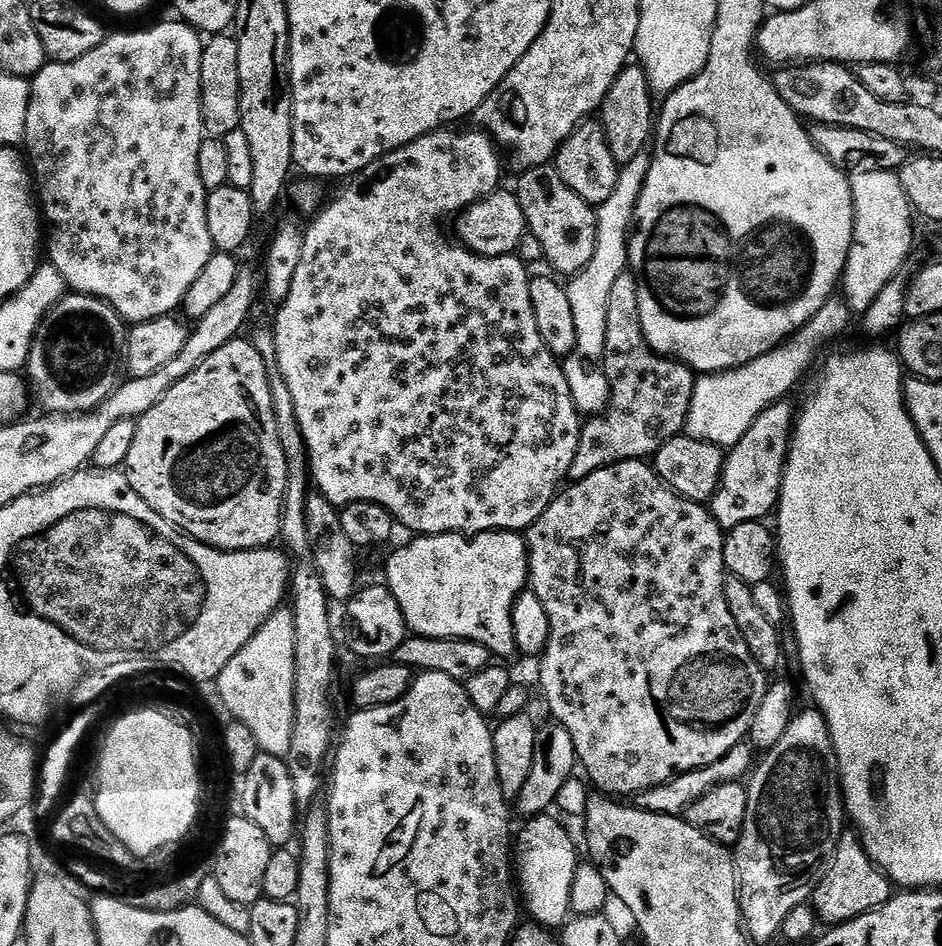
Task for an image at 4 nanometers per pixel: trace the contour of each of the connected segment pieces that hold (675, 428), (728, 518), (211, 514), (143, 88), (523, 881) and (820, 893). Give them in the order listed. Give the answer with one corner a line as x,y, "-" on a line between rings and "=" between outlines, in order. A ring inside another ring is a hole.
625,270
618,274
610,299
606,301
606,342
604,343
604,373
610,382
610,398
603,412
589,415
583,421
578,442
578,454
570,466
567,479
575,482
594,474
594,470
617,464
623,460
644,460
655,457
657,450
670,438
681,435
688,422
688,412
692,409
694,386
698,376
686,364
671,356
659,356
644,337
640,311
638,310
637,273
=
791,399
779,400
772,404
742,434
737,444
732,445
730,451
724,457
724,472
720,476
720,488
711,498
710,511
713,518
719,522
720,527
727,530
734,526
742,526
746,522
767,521
775,513
780,502
780,487
784,481
784,468
788,465
788,448
792,444
792,429
798,415
797,405
791,404
=
237,338
214,350
186,378
170,386
161,403
136,421
126,475
133,490
166,522
211,548
248,552
280,540
288,463
278,436
266,362
262,362
262,354
258,354
251,339
=
175,23
156,24
141,32
105,35
100,45
90,50
90,54
82,54
82,58
74,62
45,63
42,71
30,80
32,97
26,110
22,148
34,177
42,220
46,225
47,259
56,267
58,274
62,274
65,285
73,293
105,300
132,326
159,316
173,315
183,305
190,286
198,282
198,274
206,270
206,262
210,262
214,251
210,226
206,226
209,192
202,186
202,178
198,178
198,150
202,150
202,142
206,139
202,114
202,54
205,41
191,24
=
552,814
531,817
524,829
519,829
518,839
514,844
514,868
518,873
518,892
522,897
523,907
535,923
549,930
563,929
570,916
570,886
574,886
574,874
578,867
576,844
572,836
552,817
=
846,830
838,838
832,864
812,892
810,907
816,911
817,917
823,923
825,920
825,925
835,926
846,920
858,918
867,912
879,910
885,902
892,899
893,895
892,881
872,861
870,854
864,848
864,841
861,840
860,833
855,830

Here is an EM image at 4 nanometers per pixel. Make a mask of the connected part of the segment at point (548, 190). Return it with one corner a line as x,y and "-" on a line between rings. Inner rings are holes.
545,166
543,168
529,168
523,173
520,185
514,188
516,196
520,199
522,214
526,214
526,222
530,235
538,238
542,242
544,260
553,268
553,273
564,278
576,276
594,258
596,249
596,208
586,203
563,181
559,176
559,171
555,166

